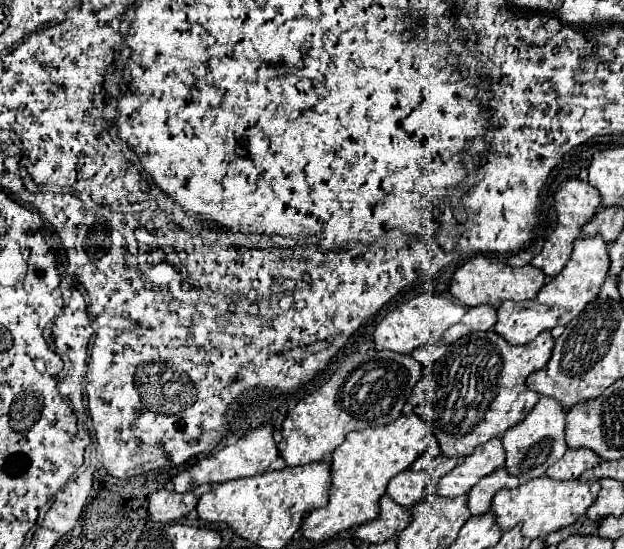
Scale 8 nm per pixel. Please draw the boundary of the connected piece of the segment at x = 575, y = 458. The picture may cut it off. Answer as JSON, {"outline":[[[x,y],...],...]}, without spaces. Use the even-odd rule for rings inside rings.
{"outline":[[[567,450],[565,456],[561,460],[557,460],[553,466],[547,468],[547,476],[555,478],[555,480],[573,480],[579,478],[587,468],[597,466],[601,462],[601,458],[593,452],[593,450]]]}

